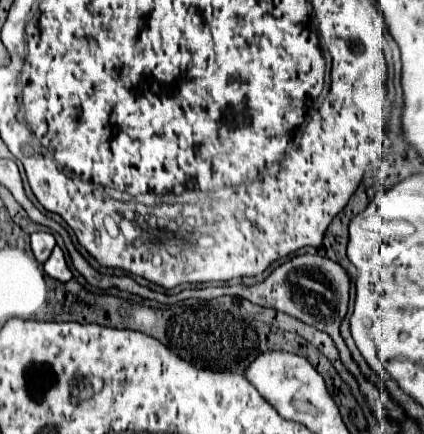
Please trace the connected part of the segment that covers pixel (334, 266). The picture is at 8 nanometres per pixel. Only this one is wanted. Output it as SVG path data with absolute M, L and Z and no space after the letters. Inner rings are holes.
M298 255L298 257L290 259L290 261L286 261L284 265L276 267L258 285L186 289L186 291L182 291L178 295L154 293L148 287L144 287L142 297L146 297L146 299L154 299L156 297L158 303L176 303L176 301L190 299L190 297L194 297L194 299L212 299L212 297L220 297L220 295L234 295L234 297L248 299L248 301L252 301L256 305L262 305L262 307L272 307L276 311L284 311L284 313L288 313L288 315L292 315L292 317L296 317L296 319L300 319L300 321L304 321L304 323L308 323L308 325L312 325L312 327L316 327L316 329L320 329L320 331L324 331L324 333L328 333L332 337L332 341L334 341L334 345L336 345L336 349L340 353L342 365L356 377L358 387L360 387L362 395L368 399L368 403L376 405L380 391L378 391L376 385L372 385L372 383L368 383L364 379L364 375L360 373L358 365L352 361L352 355L350 355L344 339L340 337L340 329L338 329L342 319L344 319L344 315L346 315L346 307L348 307L348 287L350 287L348 275L338 263L334 263L334 261L326 259L326 257L320 257L320 255Z

